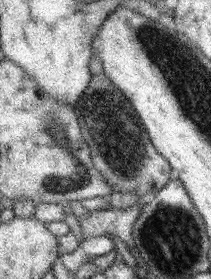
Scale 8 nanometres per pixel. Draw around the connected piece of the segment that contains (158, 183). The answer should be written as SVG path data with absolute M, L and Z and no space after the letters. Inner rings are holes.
M103 73L90 78L86 90L80 94L80 98L76 100L76 104L72 108L84 142L87 142L89 146L92 165L112 191L130 192L139 197L151 197L169 181L171 171L169 163L164 161L164 157L160 157L152 146L141 120L132 109L128 99L112 85L112 82Z

